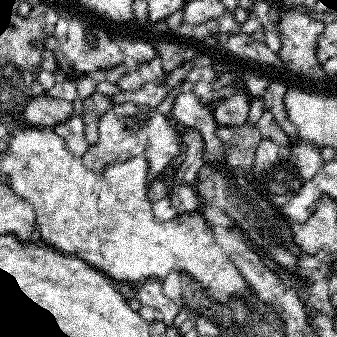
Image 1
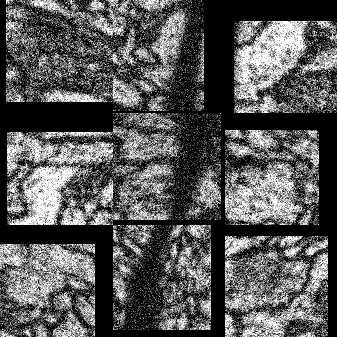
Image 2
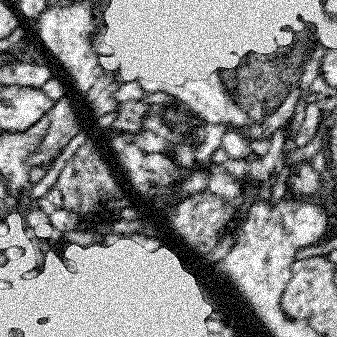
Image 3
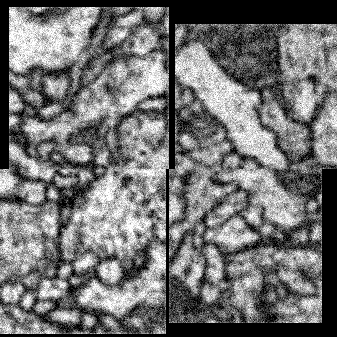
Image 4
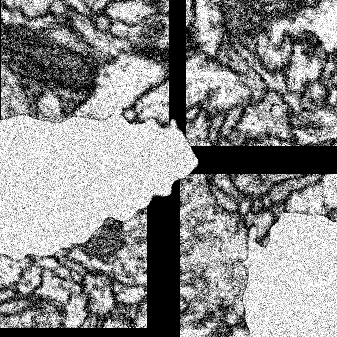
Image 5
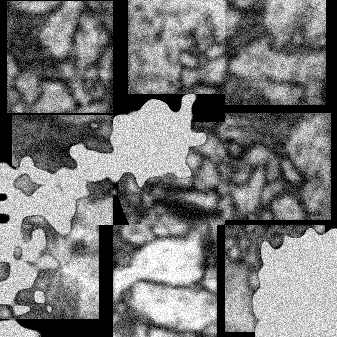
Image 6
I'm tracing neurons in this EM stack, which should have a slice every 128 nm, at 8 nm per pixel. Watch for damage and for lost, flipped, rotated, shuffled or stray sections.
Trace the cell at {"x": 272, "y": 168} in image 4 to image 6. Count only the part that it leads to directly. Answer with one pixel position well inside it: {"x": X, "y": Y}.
{"x": 178, "y": 262}

